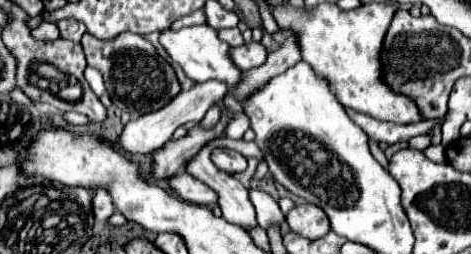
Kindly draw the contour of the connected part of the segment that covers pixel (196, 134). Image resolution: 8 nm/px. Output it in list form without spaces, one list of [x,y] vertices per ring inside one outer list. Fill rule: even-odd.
[[[226,116],[220,118],[220,124],[214,130],[202,130],[198,124],[188,130],[188,134],[180,140],[170,140],[164,148],[160,148],[154,154],[154,178],[170,178],[178,170],[184,168],[184,164],[210,140],[218,138],[224,134],[226,126]]]

